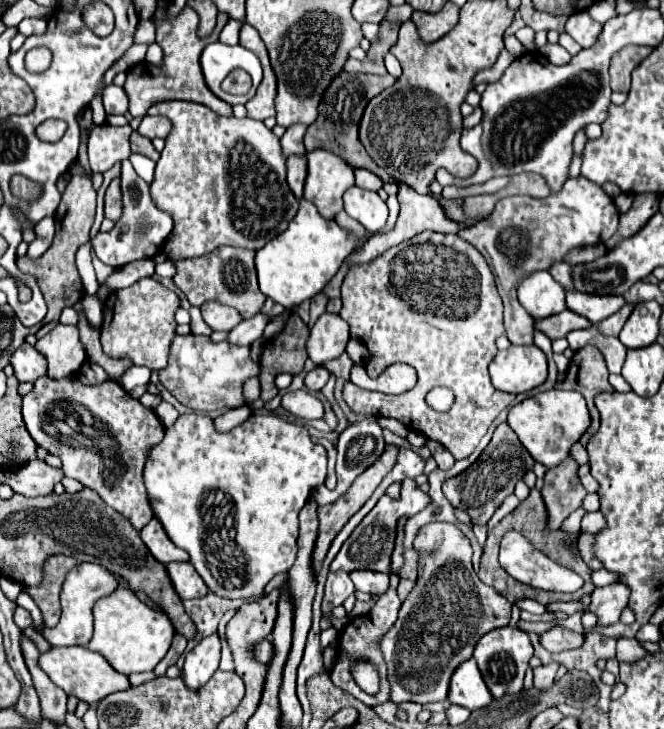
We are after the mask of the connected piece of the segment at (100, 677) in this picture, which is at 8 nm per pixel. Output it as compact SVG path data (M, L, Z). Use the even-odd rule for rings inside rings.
M51 647L49 651L39 655L39 667L49 675L51 681L55 681L57 687L61 687L67 695L75 695L79 701L85 701L89 705L99 703L103 697L129 689L129 681L125 675L117 673L103 655L87 649L87 647Z

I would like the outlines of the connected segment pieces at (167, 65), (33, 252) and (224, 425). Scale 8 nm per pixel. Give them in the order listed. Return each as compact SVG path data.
M157 7L153 13L153 19L157 35L161 37L161 49L163 49L163 61L161 65L151 65L147 61L141 61L137 65L133 65L131 71L127 71L127 81L125 81L125 91L129 95L129 113L133 117L141 117L147 113L147 109L153 103L159 101L171 101L171 99L185 99L185 101L195 101L201 105L207 105L213 113L219 113L223 117L231 117L233 109L231 105L227 105L225 101L221 101L219 97L215 97L207 85L203 83L203 73L199 69L199 53L203 51L203 47L207 43L217 41L221 29L225 27L225 23L229 21L229 17L225 13L217 15L217 25L213 29L213 33L205 39L197 37L197 25L199 25L199 15L191 9L191 7L183 7L183 11L177 17L167 17L167 9L165 7Z
M53 217L41 219L35 225L35 233L37 233L37 239L29 245L29 251L27 251L27 257L31 257L31 259L39 257L45 249L49 249L51 239L53 239L53 233L55 233L55 219Z
M247 405L237 407L237 409L231 409L231 411L227 409L221 417L215 419L215 427L217 427L217 431L229 431L229 429L241 425L243 421L247 421L249 415L251 415L251 409Z

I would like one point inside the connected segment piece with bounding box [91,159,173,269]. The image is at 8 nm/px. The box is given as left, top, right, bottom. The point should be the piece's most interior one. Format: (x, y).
(140, 233)

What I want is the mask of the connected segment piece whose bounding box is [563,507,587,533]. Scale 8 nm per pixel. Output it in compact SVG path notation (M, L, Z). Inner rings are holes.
M579 507L577 511L573 511L565 523L563 523L563 529L569 531L569 533L579 533L581 531L581 519L583 519L583 513L587 513L583 507Z

